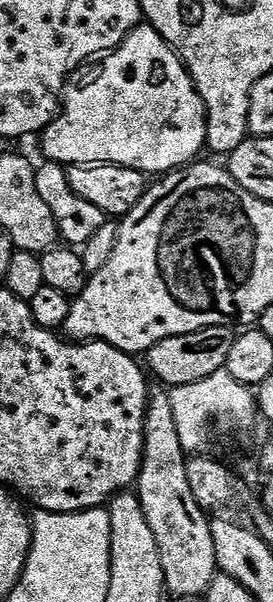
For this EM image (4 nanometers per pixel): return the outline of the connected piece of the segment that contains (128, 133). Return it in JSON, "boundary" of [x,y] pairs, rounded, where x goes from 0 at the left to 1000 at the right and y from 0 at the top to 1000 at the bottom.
{"boundary":[[[513,38],[484,48],[473,60],[451,66],[429,81],[410,81],[403,88],[374,96],[377,110],[352,118],[337,128],[315,128],[304,118],[278,118],[260,123],[242,148],[231,150],[231,166],[216,193],[187,203],[176,214],[161,214],[150,223],[158,233],[158,261],[176,267],[201,267],[234,277],[249,274],[440,274],[498,281],[542,291],[608,291],[645,281],[674,279],[718,266],[729,252],[747,252],[758,239],[758,186],[751,171],[692,125],[692,118],[670,110],[670,101],[641,90],[641,83],[604,71],[604,65],[560,43]]]}

